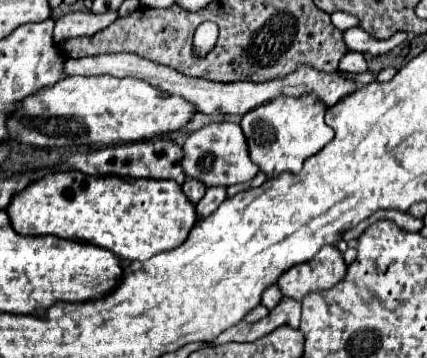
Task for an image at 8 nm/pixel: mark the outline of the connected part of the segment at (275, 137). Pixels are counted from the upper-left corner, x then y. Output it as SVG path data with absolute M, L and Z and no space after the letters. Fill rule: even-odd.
M315 95L303 97L277 97L269 103L255 107L253 111L245 113L241 121L241 129L247 137L251 161L273 179L281 173L299 173L301 165L307 157L315 155L323 145L333 139L333 129L325 125L325 105Z

